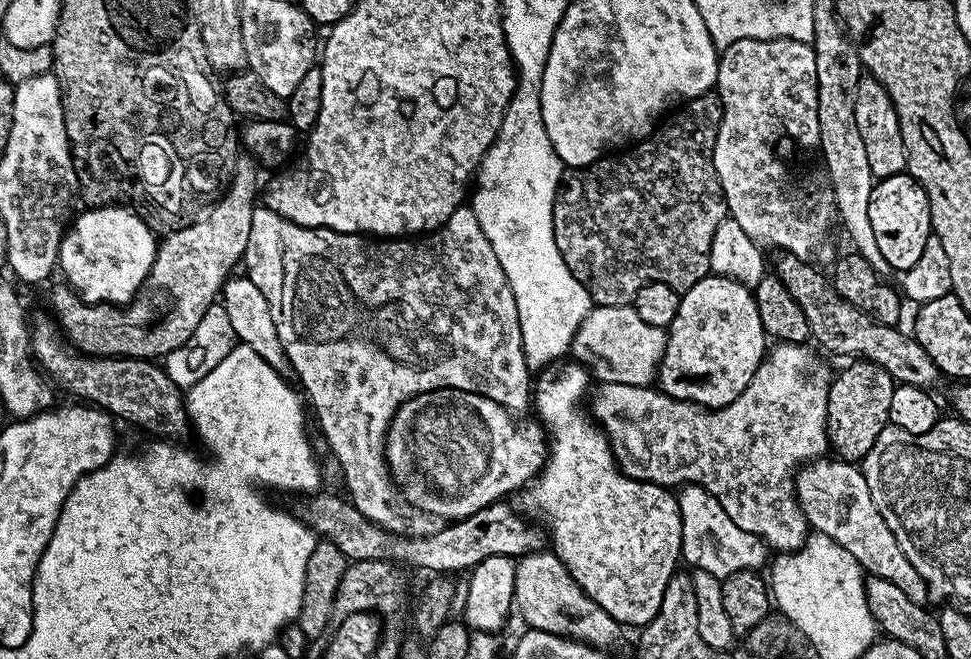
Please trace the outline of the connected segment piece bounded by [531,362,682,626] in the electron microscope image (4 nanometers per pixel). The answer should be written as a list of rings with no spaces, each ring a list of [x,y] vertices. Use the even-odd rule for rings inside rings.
[[[571,363],[554,369],[549,376],[534,384],[536,412],[540,415],[538,420],[550,437],[550,447],[544,466],[531,485],[532,496],[540,504],[552,504],[556,511],[552,520],[552,540],[565,568],[581,582],[587,582],[592,572],[596,572],[600,580],[593,582],[591,591],[598,597],[598,603],[623,623],[625,620],[628,624],[643,626],[658,614],[664,591],[670,587],[671,580],[668,579],[676,568],[676,559],[679,561],[682,556],[680,501],[673,493],[672,496],[668,493],[671,491],[665,485],[647,484],[620,471],[607,439],[602,438],[601,429],[585,409],[585,413],[580,409],[580,399],[588,388],[590,373],[583,364]]]

